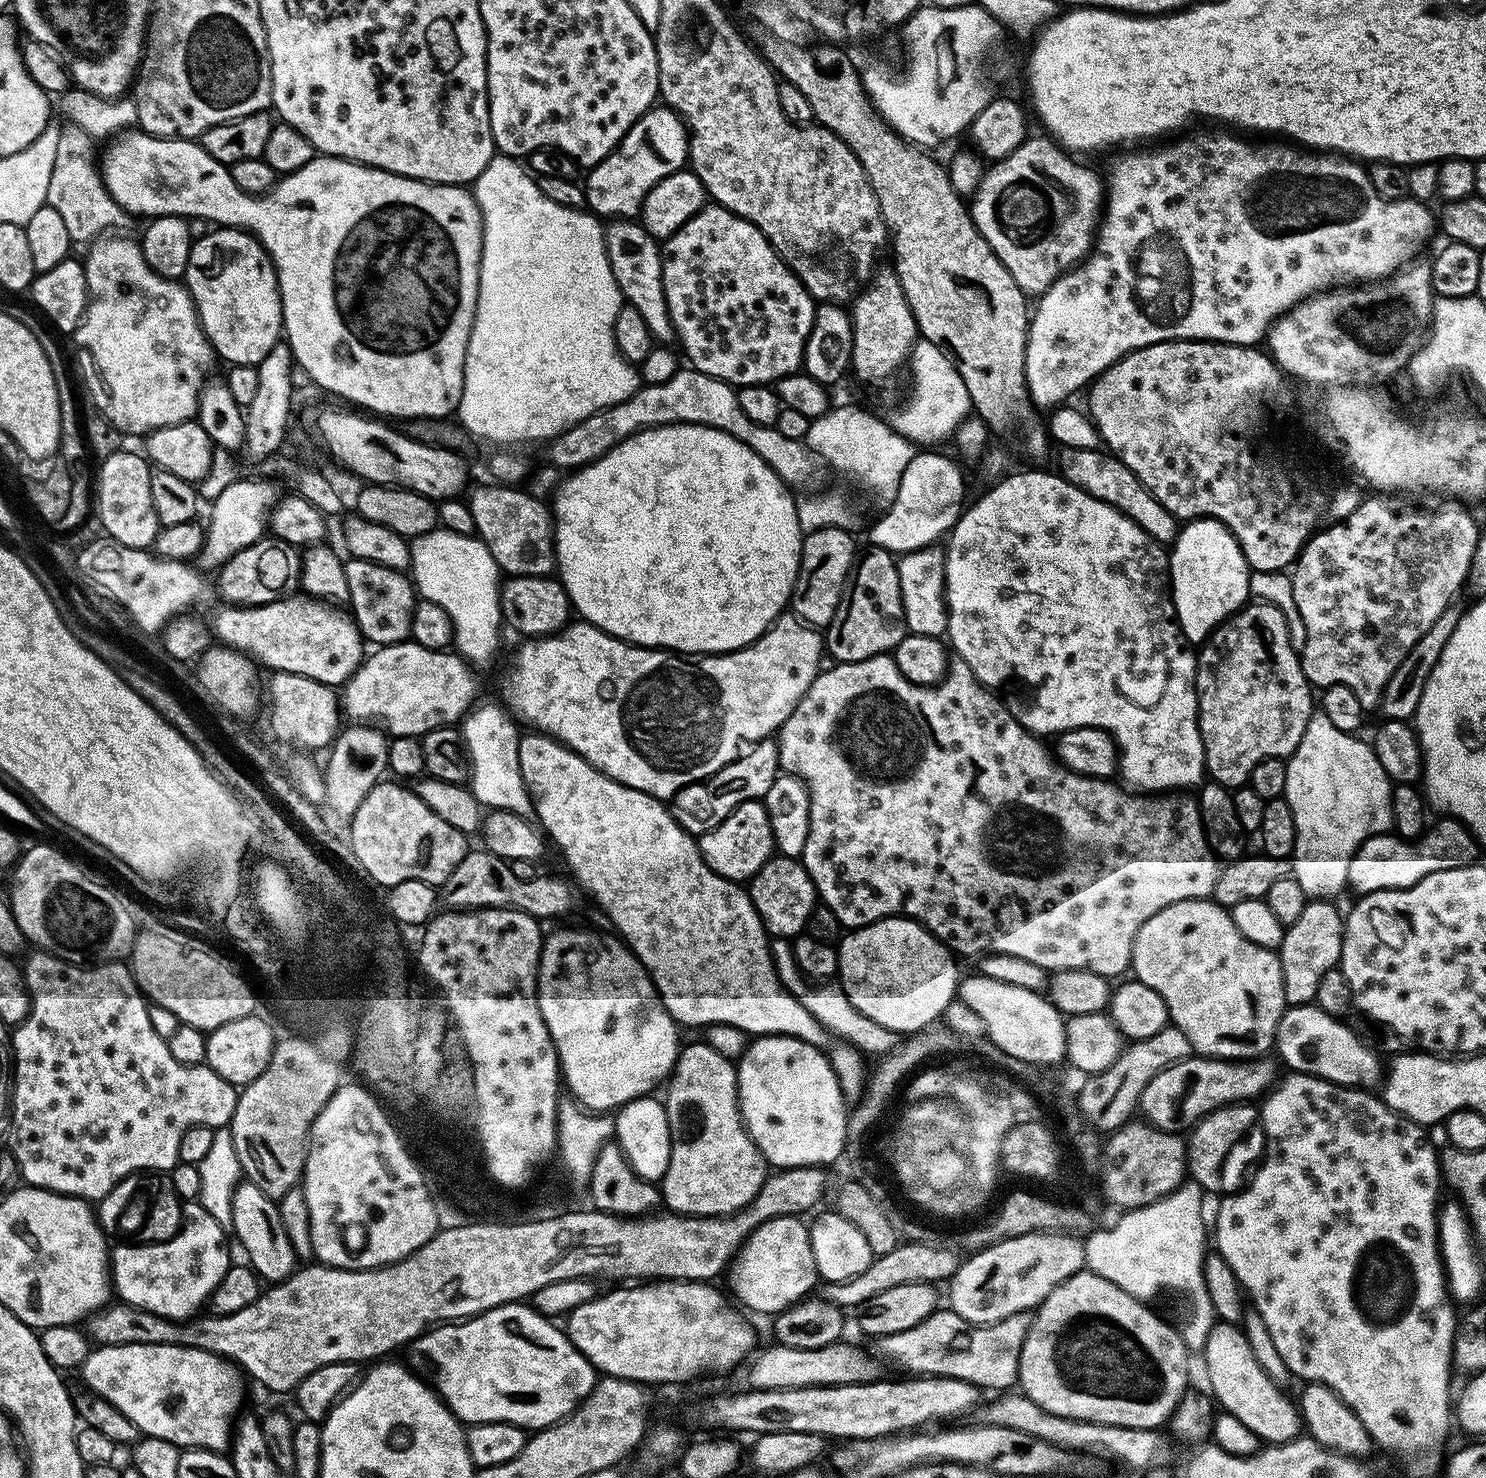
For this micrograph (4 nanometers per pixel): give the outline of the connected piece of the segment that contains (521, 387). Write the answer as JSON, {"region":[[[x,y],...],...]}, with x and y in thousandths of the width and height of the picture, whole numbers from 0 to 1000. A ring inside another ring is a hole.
{"region":[[[338,104],[332,105],[327,115],[324,115],[324,118],[319,123],[319,132],[326,151],[326,163],[323,173],[323,196],[320,202],[320,214],[318,219],[312,243],[312,260],[308,277],[308,287],[316,296],[321,295],[331,300],[361,300],[363,298],[368,299],[384,291],[384,288],[389,288],[389,286],[397,283],[397,280],[402,280],[416,272],[421,272],[421,269],[426,268],[432,262],[430,251],[419,242],[413,231],[413,218],[419,208],[419,201],[416,191],[413,191],[413,183],[410,183],[410,175],[408,172],[407,152],[398,143],[382,141],[370,137],[370,134],[365,131],[363,124],[359,121],[355,113],[349,108]]]}

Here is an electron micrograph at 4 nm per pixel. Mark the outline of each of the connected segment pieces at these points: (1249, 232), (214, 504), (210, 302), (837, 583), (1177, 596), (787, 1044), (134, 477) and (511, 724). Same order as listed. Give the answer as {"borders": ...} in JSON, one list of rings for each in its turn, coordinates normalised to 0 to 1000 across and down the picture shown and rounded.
{"borders":[[[[810,89],[808,92],[805,92],[803,95],[794,95],[797,93],[791,93],[788,96],[781,97],[780,99],[775,99],[773,103],[767,103],[770,101],[756,101],[754,106],[749,110],[746,114],[746,119],[744,116],[744,135],[742,139],[742,148],[739,152],[739,156],[736,160],[736,167],[732,171],[731,175],[725,179],[723,181],[721,181],[719,184],[713,187],[703,198],[700,198],[696,206],[696,210],[694,212],[692,217],[692,231],[690,231],[690,242],[689,243],[689,258],[692,262],[692,270],[695,274],[697,273],[703,277],[708,277],[711,275],[715,274],[719,271],[718,268],[721,268],[724,265],[731,263],[738,255],[748,248],[752,246],[758,238],[762,238],[766,235],[771,235],[775,233],[779,231],[785,231],[785,230],[815,230],[817,233],[836,233],[838,234],[845,234],[851,229],[852,225],[865,211],[867,211],[871,207],[873,207],[879,202],[886,200],[888,198],[893,198],[894,195],[900,194],[915,194],[919,191],[925,189],[931,189],[933,187],[937,187],[941,181],[945,181],[947,179],[950,179],[951,176],[956,173],[956,171],[958,168],[958,164],[966,158],[968,154],[968,149],[963,143],[962,139],[957,135],[951,135],[945,134],[943,135],[933,135],[930,134],[925,129],[925,126],[921,120],[920,113],[917,110],[913,110],[906,106],[901,104],[889,104],[886,101],[876,101],[874,99],[870,99],[867,96],[853,96],[856,97],[842,97],[840,95],[834,95],[832,92],[818,92],[816,89]]],[[[161,323],[154,327],[152,332],[141,340],[143,350],[139,352],[137,368],[131,378],[135,385],[147,386],[151,384],[153,379],[157,378],[157,375],[160,375],[160,372],[178,365],[182,357],[183,345],[187,340],[184,329],[186,327],[182,324],[170,324]]],[[[148,153],[133,162],[128,169],[122,189],[132,205],[132,212],[139,229],[143,232],[146,242],[150,246],[151,244],[151,247],[172,248],[176,245],[176,242],[179,242],[179,240],[182,240],[182,237],[184,237],[186,233],[189,232],[191,213],[188,194],[186,190],[186,181],[179,168],[169,157]]],[[[556,357],[548,359],[540,363],[538,385],[533,400],[532,414],[550,426],[557,426],[557,422],[561,418],[561,413],[564,413],[571,386],[577,376],[577,370],[573,362],[573,359],[567,357]]],[[[812,351],[799,353],[792,359],[785,377],[786,394],[794,428],[800,436],[810,436],[826,417],[841,408],[841,385],[838,378],[824,354]]],[[[510,701],[504,706],[500,713],[497,717],[495,724],[495,735],[498,737],[498,755],[501,757],[501,762],[503,764],[503,769],[509,774],[509,777],[513,781],[515,786],[520,791],[526,790],[539,790],[540,789],[558,789],[562,786],[565,782],[569,781],[569,774],[570,773],[570,758],[571,750],[568,750],[569,742],[565,736],[565,731],[561,727],[560,719],[557,718],[557,714],[552,710],[548,709],[547,706],[543,706],[541,704],[538,704],[534,701]]],[[[81,304],[67,312],[67,319],[66,317],[63,322],[63,344],[67,346],[67,355],[73,359],[71,361],[79,368],[100,372],[104,369],[108,357],[104,348],[104,337],[101,337],[103,317],[92,306]]],[[[334,476],[320,477],[310,489],[310,496],[315,511],[316,535],[324,544],[328,542],[327,537],[330,537],[332,547],[343,549],[351,546],[350,544],[354,544],[355,541],[349,516],[349,505],[351,497],[341,480]]]]}

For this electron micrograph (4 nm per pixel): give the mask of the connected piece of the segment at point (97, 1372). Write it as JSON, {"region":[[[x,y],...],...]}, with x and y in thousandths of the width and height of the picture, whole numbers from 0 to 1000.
{"region":[[[85,909],[85,911],[65,911],[60,914],[59,918],[57,919],[57,922],[55,924],[55,929],[56,928],[57,935],[62,938],[60,940],[61,940],[64,944],[73,947],[73,949],[75,949],[80,955],[85,957],[85,959],[87,959],[87,962],[90,962],[94,965],[96,971],[113,974],[122,981],[126,981],[128,980],[140,980],[142,982],[147,982],[149,984],[154,982],[157,971],[157,961],[160,958],[160,955],[159,955],[159,954],[160,953],[162,942],[158,938],[160,926],[158,923],[151,920],[151,918],[147,917],[144,915],[139,915],[139,913],[125,912],[123,909],[96,909],[94,911]]]}

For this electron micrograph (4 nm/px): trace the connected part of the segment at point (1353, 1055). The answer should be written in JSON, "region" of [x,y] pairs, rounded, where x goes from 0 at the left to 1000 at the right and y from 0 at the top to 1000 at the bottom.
{"region":[[[885,679],[873,679],[864,683],[864,687],[861,688],[861,693],[859,695],[857,702],[858,711],[861,711],[861,714],[867,721],[870,725],[878,725],[882,728],[886,728],[890,731],[894,731],[896,733],[903,733],[907,737],[923,737],[929,733],[930,720],[929,717],[906,696],[904,689],[892,686],[892,683],[886,682]]]}

